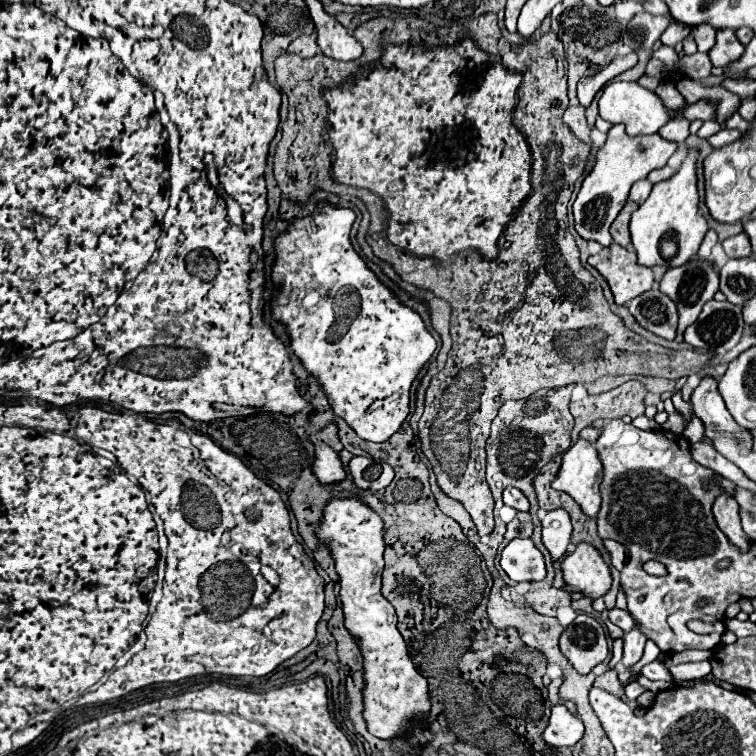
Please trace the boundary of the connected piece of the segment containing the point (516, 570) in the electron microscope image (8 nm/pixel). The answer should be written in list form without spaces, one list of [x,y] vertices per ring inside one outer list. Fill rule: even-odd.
[[[530,538],[512,540],[502,550],[500,566],[514,582],[540,582],[546,578],[544,556]]]

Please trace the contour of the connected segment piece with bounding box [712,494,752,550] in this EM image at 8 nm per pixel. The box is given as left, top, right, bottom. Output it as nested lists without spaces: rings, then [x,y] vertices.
[[[722,494],[722,496],[718,496],[714,500],[712,512],[714,512],[718,528],[730,538],[730,542],[736,544],[742,550],[748,550],[752,540],[748,540],[748,536],[744,536],[744,532],[742,532],[742,526],[740,526],[740,504],[732,496]]]

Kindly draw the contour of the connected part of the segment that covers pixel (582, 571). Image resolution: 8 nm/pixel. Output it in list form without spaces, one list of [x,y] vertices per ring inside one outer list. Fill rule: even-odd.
[[[580,542],[576,550],[560,564],[568,592],[580,590],[590,598],[600,598],[612,584],[610,568],[602,554],[588,542]]]

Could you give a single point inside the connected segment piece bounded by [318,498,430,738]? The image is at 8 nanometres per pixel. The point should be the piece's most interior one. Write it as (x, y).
(395, 691)

